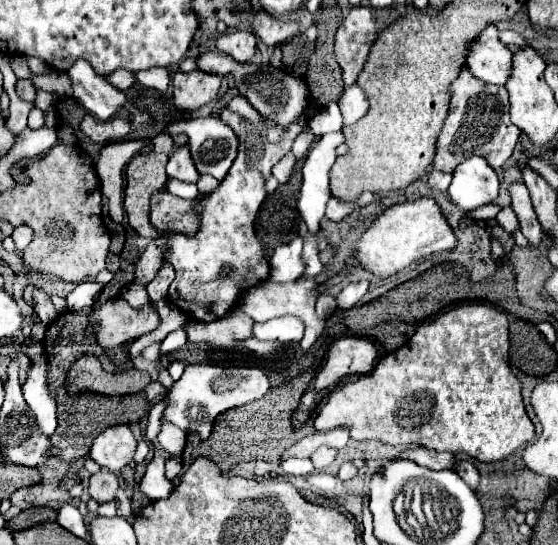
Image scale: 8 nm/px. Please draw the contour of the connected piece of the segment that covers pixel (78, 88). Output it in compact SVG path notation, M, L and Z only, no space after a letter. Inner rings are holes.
M81 58L73 62L67 76L73 84L73 98L99 120L109 120L125 104L125 92L111 86Z

